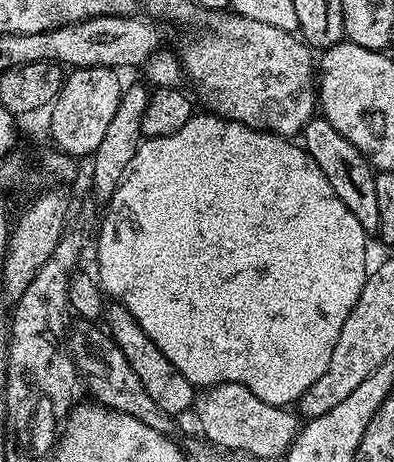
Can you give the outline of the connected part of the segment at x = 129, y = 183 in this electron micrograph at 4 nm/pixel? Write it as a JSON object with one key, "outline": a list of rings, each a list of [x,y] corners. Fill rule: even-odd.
{"outline":[[[212,113],[204,114],[193,114],[187,121],[187,125],[183,125],[183,129],[179,129],[173,135],[155,137],[154,139],[142,138],[135,157],[131,157],[131,165],[129,170],[125,172],[125,178],[122,179],[113,196],[107,201],[106,207],[109,208],[106,209],[105,216],[102,219],[100,216],[99,230],[95,235],[95,247],[97,243],[97,271],[95,270],[95,275],[100,282],[102,292],[110,300],[116,301],[120,306],[129,310],[131,317],[135,317],[135,321],[143,329],[143,333],[147,333],[147,337],[151,337],[151,341],[155,341],[155,345],[159,345],[163,357],[167,357],[167,361],[171,361],[171,365],[175,365],[175,369],[179,369],[179,373],[183,373],[183,377],[187,377],[187,381],[193,384],[194,388],[206,389],[208,387],[216,387],[220,383],[238,383],[247,389],[251,389],[251,393],[255,393],[255,397],[259,397],[259,401],[267,401],[276,407],[289,407],[296,404],[301,395],[305,394],[307,389],[310,389],[311,385],[323,373],[327,373],[332,349],[335,348],[335,343],[339,340],[340,329],[343,328],[343,323],[347,321],[348,315],[352,313],[356,302],[359,301],[361,290],[367,278],[367,268],[365,269],[365,235],[367,235],[367,228],[361,224],[357,214],[349,208],[348,202],[341,199],[339,193],[335,193],[335,189],[331,189],[331,181],[327,181],[327,177],[323,177],[323,169],[319,169],[319,165],[315,165],[315,161],[306,153],[304,146],[297,144],[296,147],[293,144],[295,142],[290,141],[288,138],[281,138],[280,135],[268,130],[257,130],[254,127],[236,123]]]}

